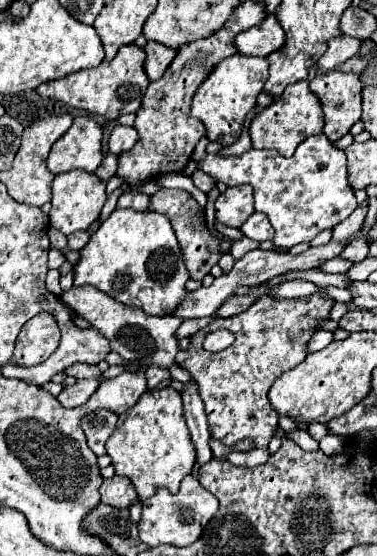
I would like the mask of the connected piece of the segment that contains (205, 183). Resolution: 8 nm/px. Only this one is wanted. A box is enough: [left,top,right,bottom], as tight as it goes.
[191,169,217,193]

